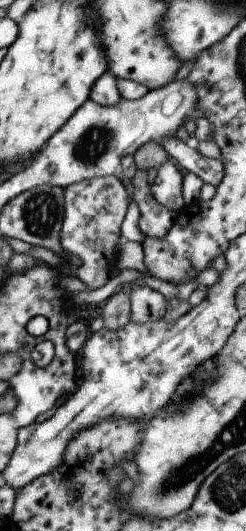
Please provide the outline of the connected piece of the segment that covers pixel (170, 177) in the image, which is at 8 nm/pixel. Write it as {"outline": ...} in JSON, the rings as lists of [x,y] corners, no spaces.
{"outline":[[[169,160],[159,168],[157,176],[150,185],[151,194],[157,202],[163,206],[179,212],[183,207],[187,206],[183,200],[183,179],[179,168],[173,160]]]}

